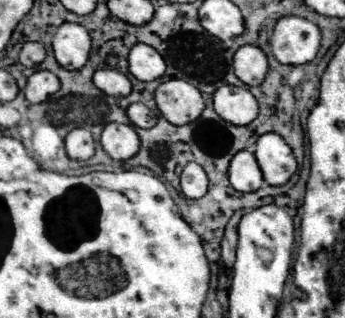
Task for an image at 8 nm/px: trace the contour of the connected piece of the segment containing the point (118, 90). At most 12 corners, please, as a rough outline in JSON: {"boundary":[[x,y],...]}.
{"boundary":[[98,69],[94,85],[112,97],[126,97],[132,83],[116,69]]}

